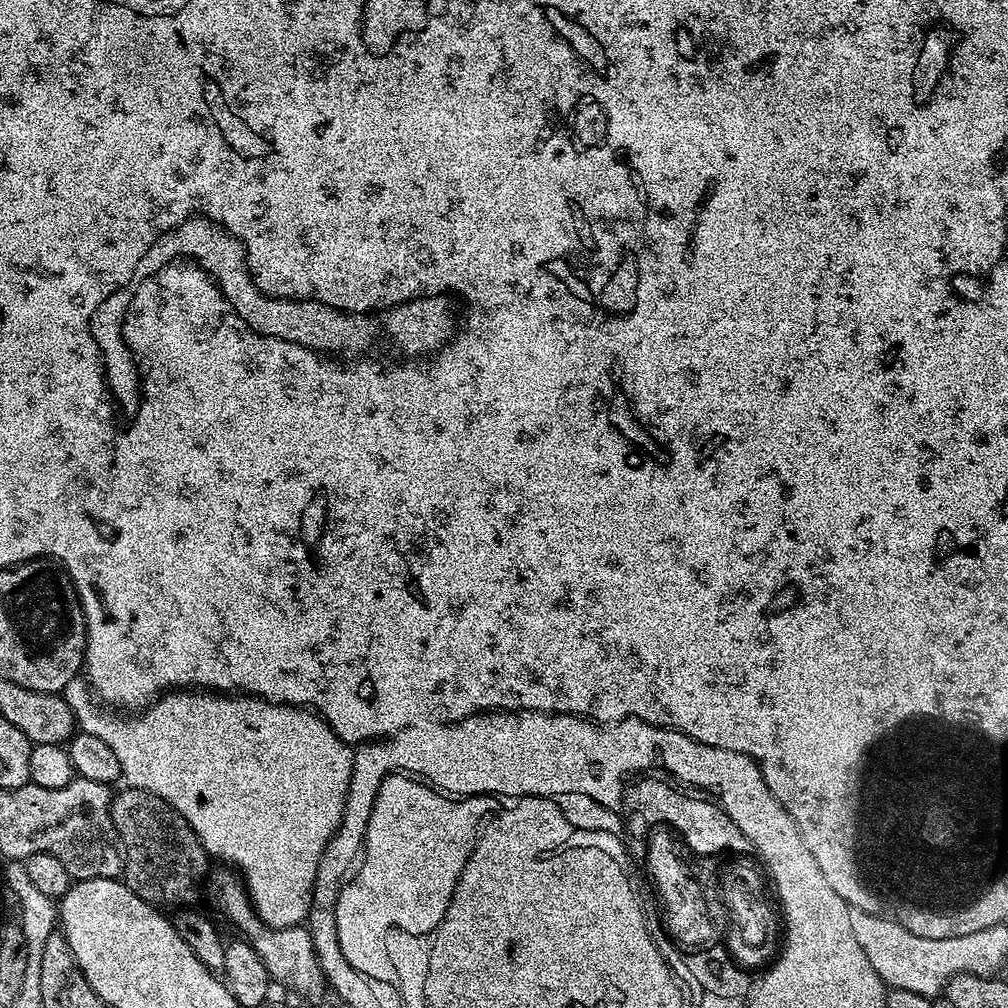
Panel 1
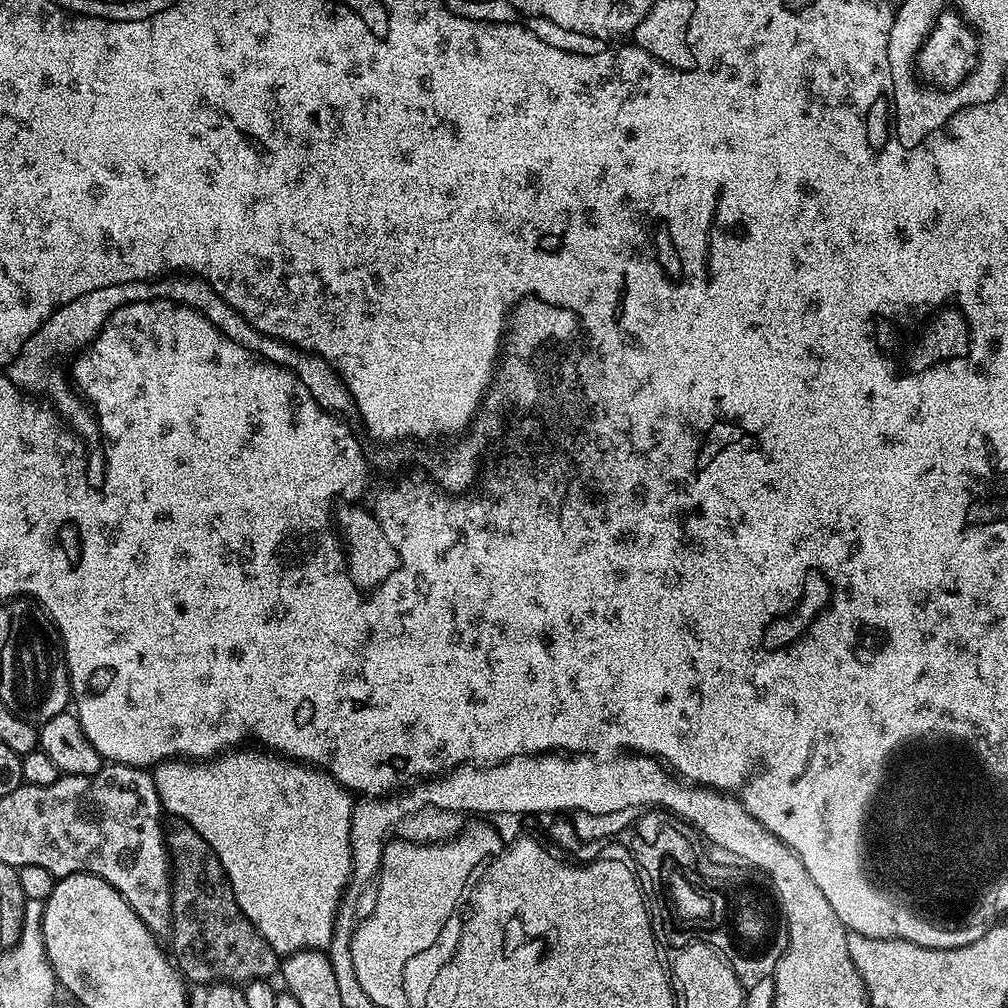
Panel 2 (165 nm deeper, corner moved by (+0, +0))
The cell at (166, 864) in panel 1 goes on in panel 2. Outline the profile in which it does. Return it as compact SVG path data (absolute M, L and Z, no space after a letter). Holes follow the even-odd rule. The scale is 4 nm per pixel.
M185 824L167 833L172 861L172 936L171 955L185 981L199 986L227 982L243 986L250 980L266 980L278 972L278 953L242 914L230 878L210 842Z

